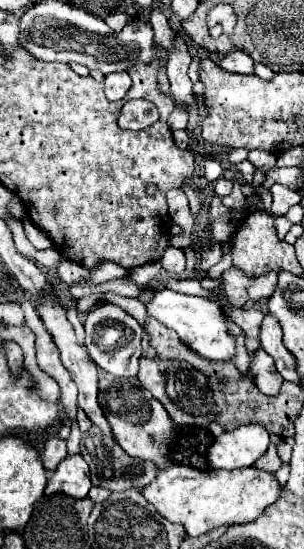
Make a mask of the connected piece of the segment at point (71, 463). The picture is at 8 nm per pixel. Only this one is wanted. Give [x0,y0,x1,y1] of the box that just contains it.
[45,454,93,498]

